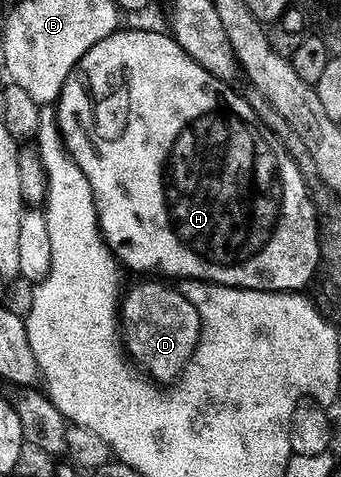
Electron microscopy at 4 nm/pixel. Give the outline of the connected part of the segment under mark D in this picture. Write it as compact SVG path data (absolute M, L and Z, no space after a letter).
M142 281L139 287L134 287L125 292L120 303L120 331L124 336L124 347L129 358L151 380L168 385L177 380L190 364L190 359L198 347L198 341L202 336L202 318L196 313L196 307L182 296L181 290L174 291L162 281Z

